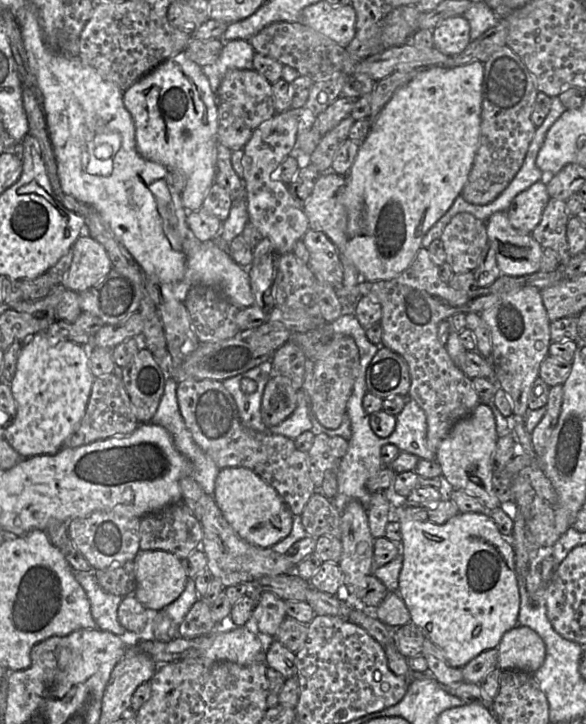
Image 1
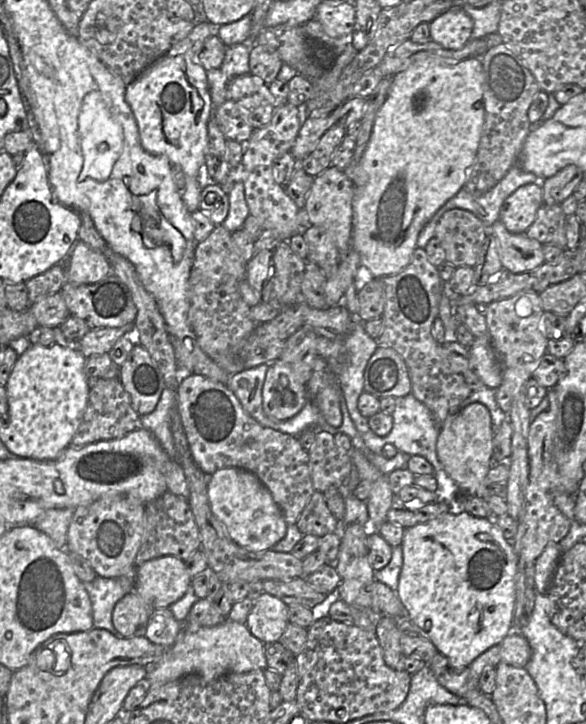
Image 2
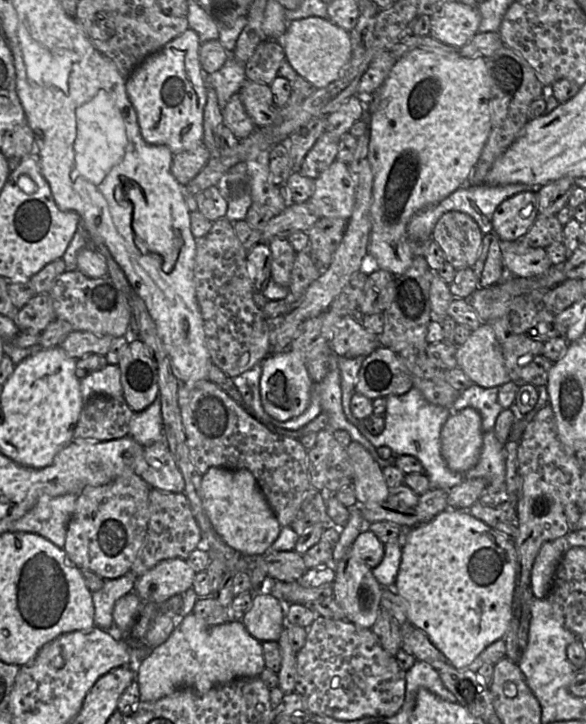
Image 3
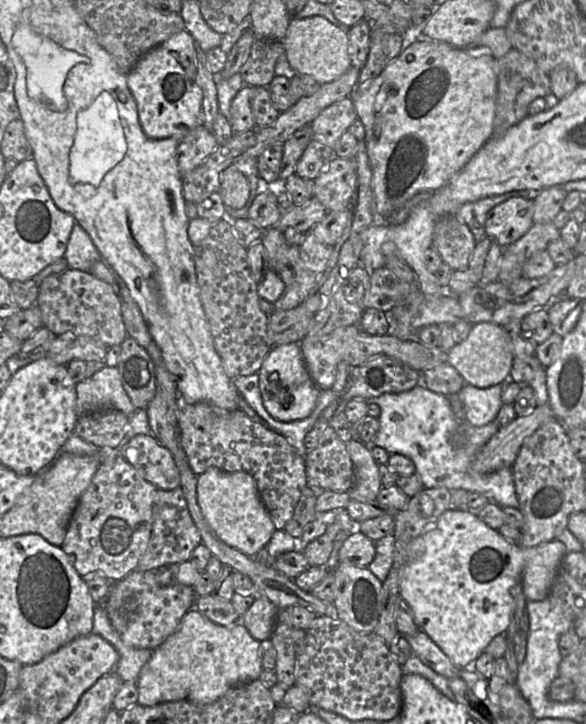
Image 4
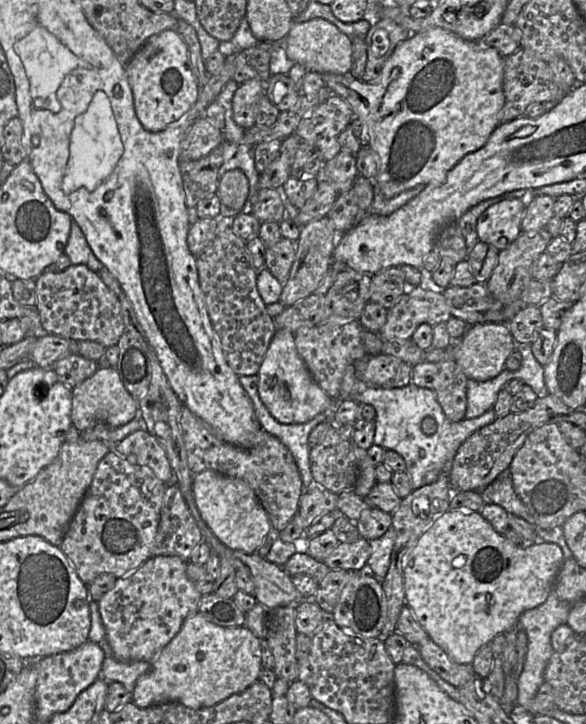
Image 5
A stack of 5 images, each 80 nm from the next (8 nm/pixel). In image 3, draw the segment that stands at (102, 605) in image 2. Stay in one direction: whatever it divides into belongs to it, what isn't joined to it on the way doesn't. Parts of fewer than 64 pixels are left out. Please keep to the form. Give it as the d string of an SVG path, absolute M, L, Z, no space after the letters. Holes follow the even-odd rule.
M128 573L119 578L107 579L100 590L92 593L96 627L109 629L114 625L113 609L115 603L124 595L135 590L137 578Z

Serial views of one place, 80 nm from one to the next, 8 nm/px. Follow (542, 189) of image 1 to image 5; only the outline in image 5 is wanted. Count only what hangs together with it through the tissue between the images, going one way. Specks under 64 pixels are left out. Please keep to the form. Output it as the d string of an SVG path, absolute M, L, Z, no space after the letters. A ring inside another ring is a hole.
M518 198L505 199L491 205L477 220L479 240L493 245L499 251L504 250L521 234L525 210L526 203Z

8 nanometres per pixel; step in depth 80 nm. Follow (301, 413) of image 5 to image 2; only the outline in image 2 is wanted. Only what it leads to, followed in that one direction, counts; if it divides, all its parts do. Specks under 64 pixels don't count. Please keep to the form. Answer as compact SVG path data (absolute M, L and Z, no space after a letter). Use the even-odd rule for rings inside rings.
M277 359L269 364L262 388L262 408L265 415L278 420L290 419L302 410L307 400L306 385L299 381L287 363Z

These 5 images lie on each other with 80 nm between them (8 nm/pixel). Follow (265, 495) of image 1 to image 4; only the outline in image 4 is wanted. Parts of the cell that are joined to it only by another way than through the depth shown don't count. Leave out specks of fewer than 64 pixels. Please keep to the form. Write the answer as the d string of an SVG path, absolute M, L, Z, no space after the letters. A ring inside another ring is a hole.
M210 467L197 475L196 492L204 518L225 544L250 557L267 546L276 529L250 474L243 471L226 472Z

